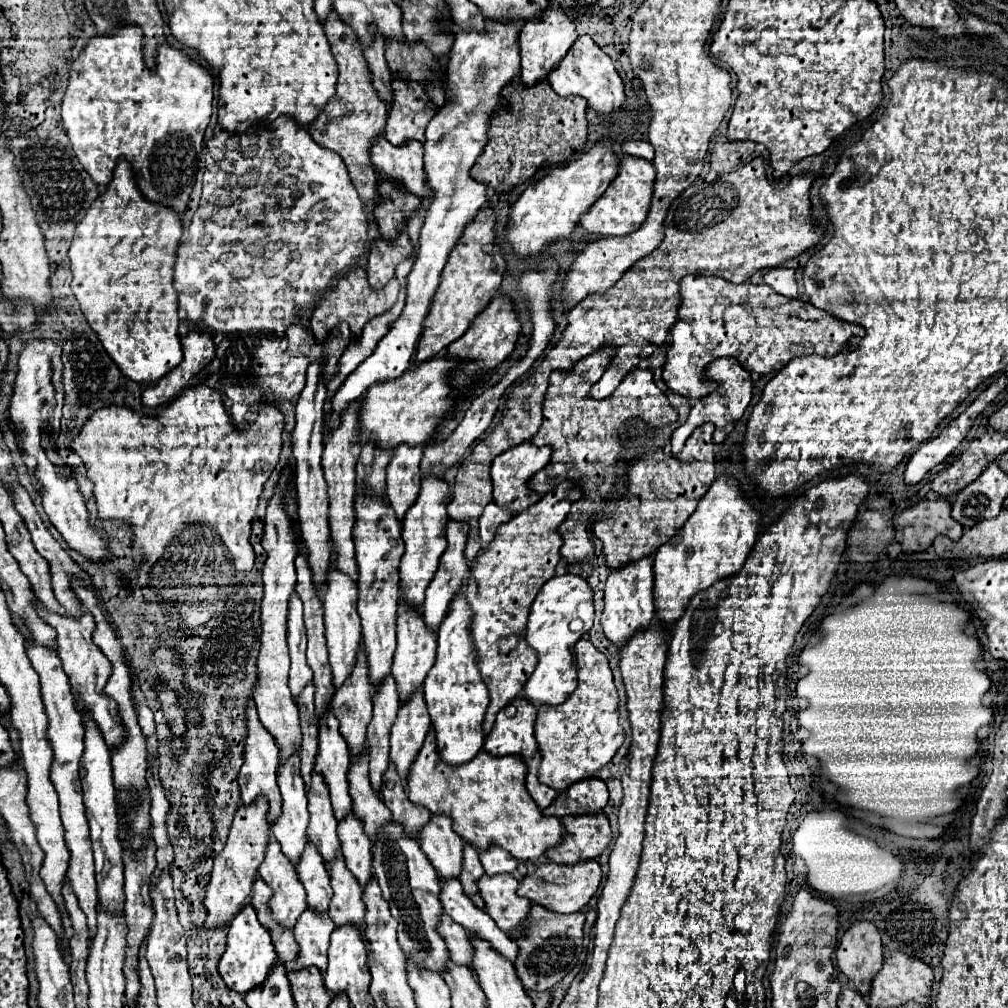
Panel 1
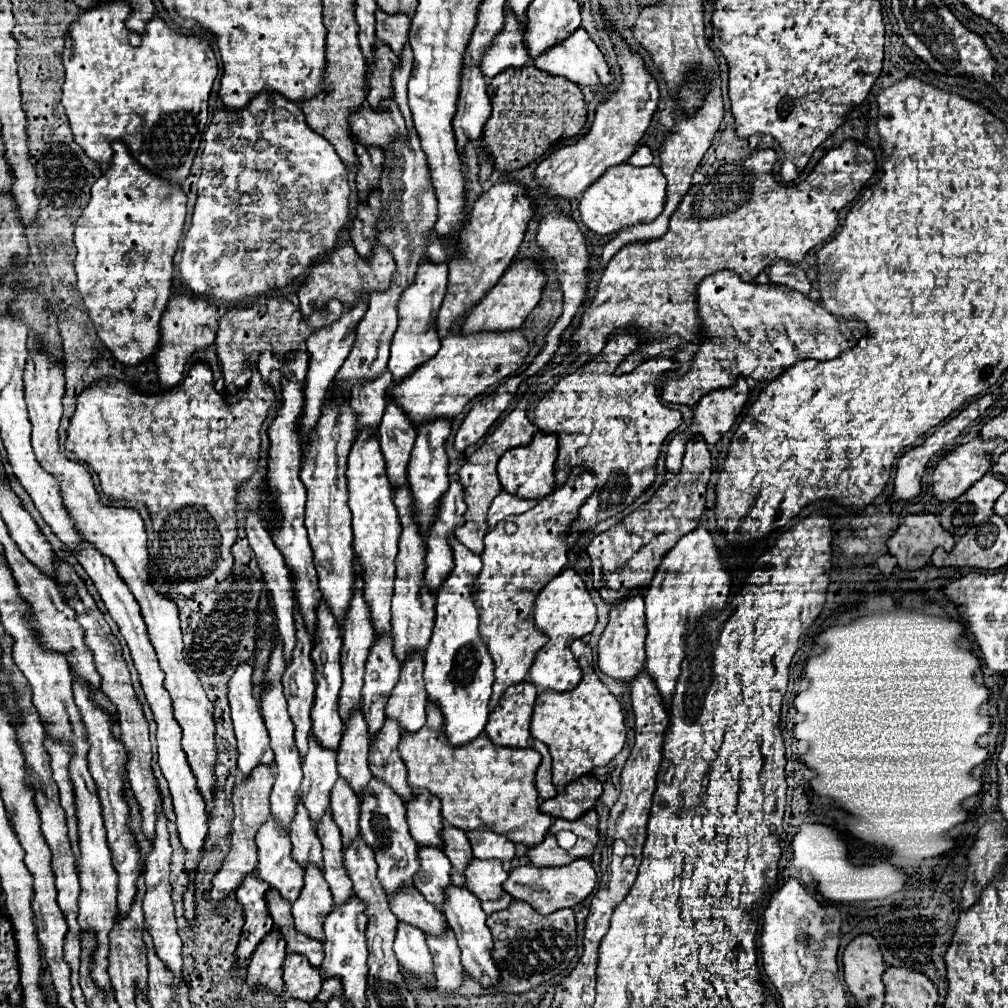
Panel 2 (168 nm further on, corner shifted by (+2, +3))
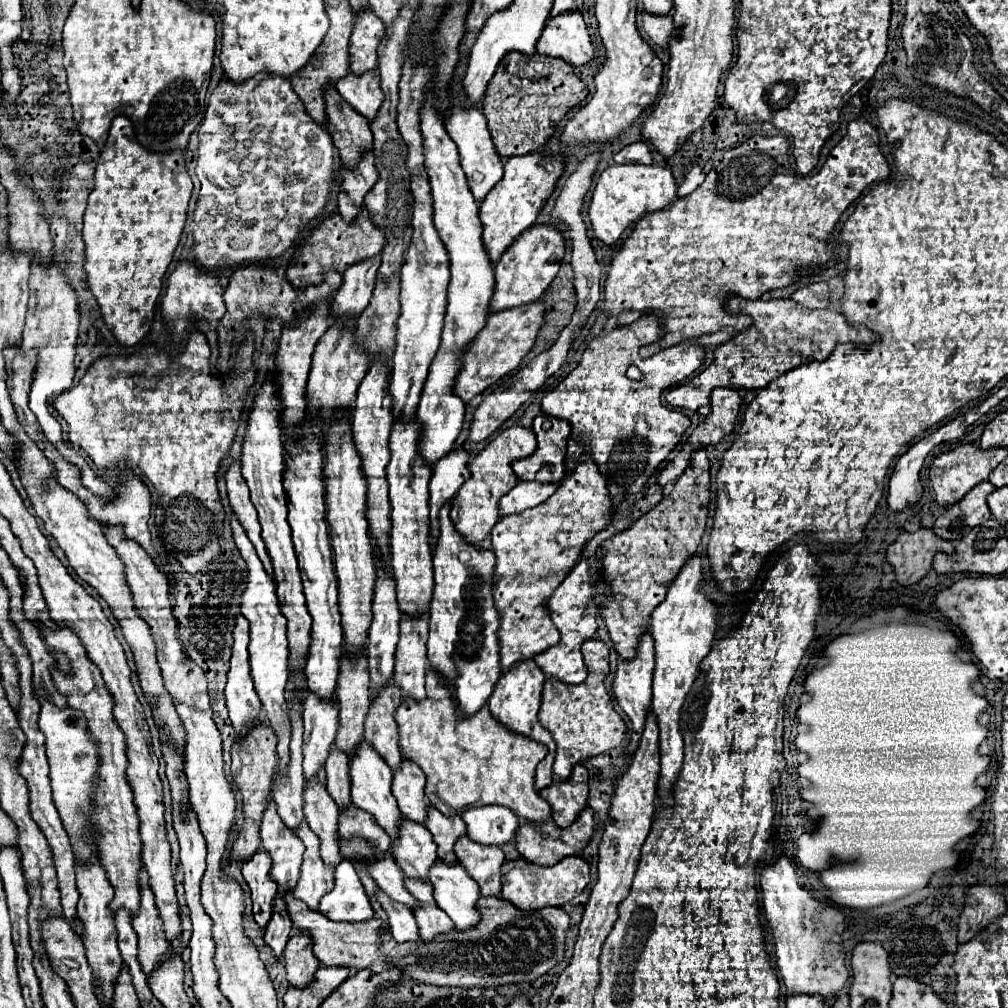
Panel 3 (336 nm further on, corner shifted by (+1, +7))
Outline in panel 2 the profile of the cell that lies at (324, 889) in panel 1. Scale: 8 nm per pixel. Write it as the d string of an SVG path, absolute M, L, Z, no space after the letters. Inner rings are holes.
M299 800L297 804L297 814L295 820L289 828L289 838L293 844L293 858L307 866L309 862L321 866L323 864L323 856L321 856L321 844L319 838L315 834L315 828L307 816L307 808L303 808L303 802Z

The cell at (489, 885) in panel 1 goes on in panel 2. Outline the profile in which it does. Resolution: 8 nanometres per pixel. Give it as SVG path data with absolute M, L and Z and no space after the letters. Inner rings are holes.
M471 860L465 868L465 886L481 900L485 914L493 914L497 910L505 910L511 904L511 896L503 890L503 882L507 880L507 872L503 870L501 860Z

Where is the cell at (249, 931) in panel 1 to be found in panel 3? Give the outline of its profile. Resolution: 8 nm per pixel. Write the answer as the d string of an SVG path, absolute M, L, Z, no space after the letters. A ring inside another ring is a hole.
M258 852L252 860L246 860L242 864L242 876L250 886L252 892L252 904L254 904L254 920L258 926L266 926L272 916L272 902L278 892L278 884L268 876L270 860L264 856L264 852Z

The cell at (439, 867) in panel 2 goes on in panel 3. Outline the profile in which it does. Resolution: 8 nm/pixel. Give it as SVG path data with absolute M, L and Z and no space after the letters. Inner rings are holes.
M404 820L404 828L400 828L400 840L396 840L392 846L392 854L396 856L402 872L416 880L428 880L430 868L438 862L432 834L426 826L412 824L412 820Z

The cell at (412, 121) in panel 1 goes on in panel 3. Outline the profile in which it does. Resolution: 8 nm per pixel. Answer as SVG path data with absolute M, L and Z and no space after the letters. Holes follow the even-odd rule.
M368 10L354 24L354 32L350 36L350 70L354 74L364 74L374 70L378 64L378 44L386 36L384 24Z

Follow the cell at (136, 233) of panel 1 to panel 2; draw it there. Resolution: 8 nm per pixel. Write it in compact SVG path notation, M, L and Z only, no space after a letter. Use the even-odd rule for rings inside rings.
M115 140L113 150L115 154L109 162L109 168L93 184L91 200L85 206L75 228L75 270L79 278L77 290L85 300L89 316L103 344L107 344L107 348L119 362L137 366L139 362L155 354L159 344L159 320L171 298L173 256L177 252L187 216L187 194L183 192L181 184L169 184L167 180L159 180L159 176L151 176L151 172L147 172L147 168L143 168L131 156L121 140Z

